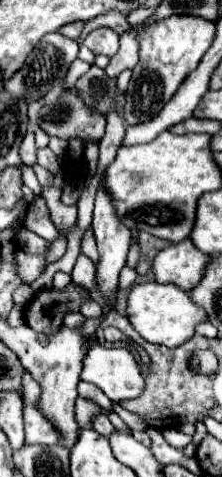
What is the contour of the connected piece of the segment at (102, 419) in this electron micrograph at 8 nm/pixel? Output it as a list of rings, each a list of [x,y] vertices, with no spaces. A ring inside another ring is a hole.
[[[97,413],[93,417],[93,421],[91,421],[91,429],[97,431],[97,433],[101,433],[101,435],[111,435],[111,431],[115,431],[115,427],[111,425],[107,413]]]

